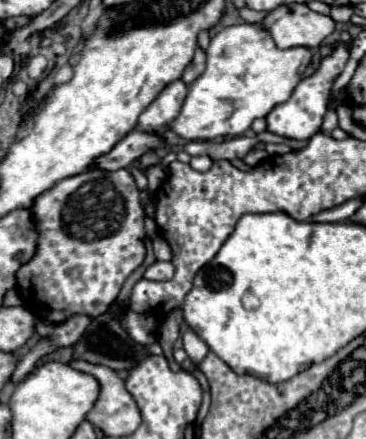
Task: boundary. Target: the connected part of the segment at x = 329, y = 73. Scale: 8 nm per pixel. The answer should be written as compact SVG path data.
M338 42L338 50L334 50L334 54L330 58L326 58L326 62L322 62L318 72L312 74L310 78L300 80L300 84L294 88L292 96L286 102L278 104L266 116L268 130L278 134L278 136L282 136L282 138L288 138L288 140L308 140L312 134L320 132L322 122L324 122L324 114L328 112L328 96L330 96L332 84L342 74L348 58L350 58L348 48L342 42Z

